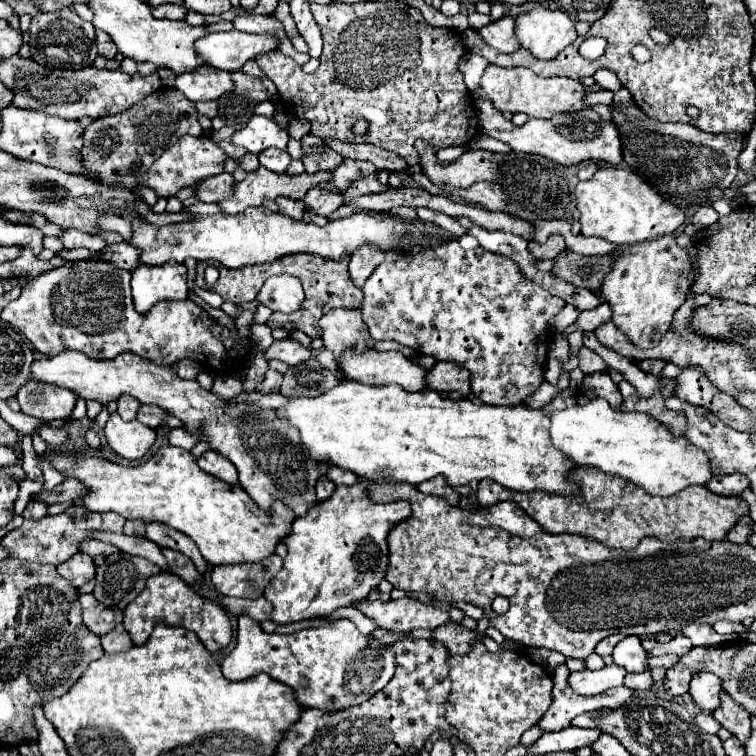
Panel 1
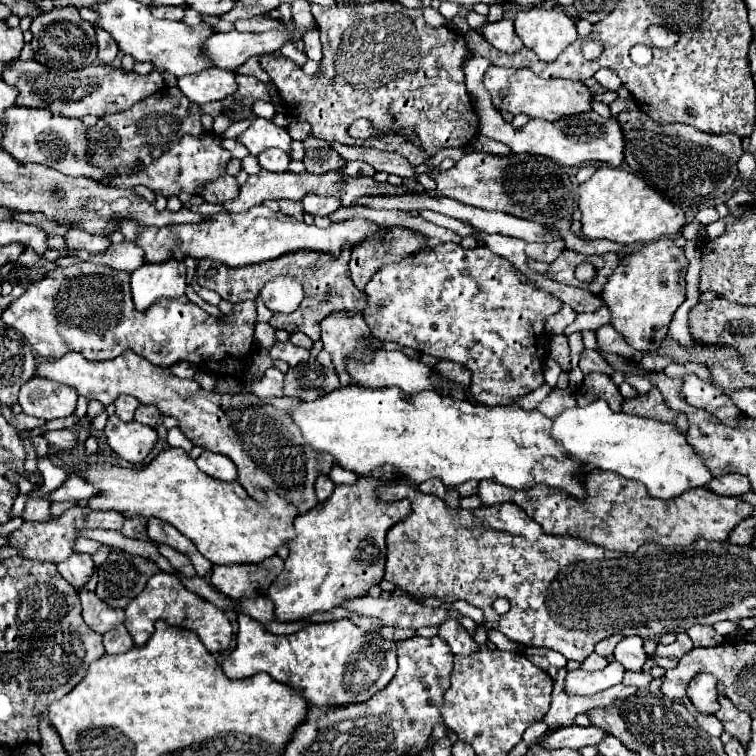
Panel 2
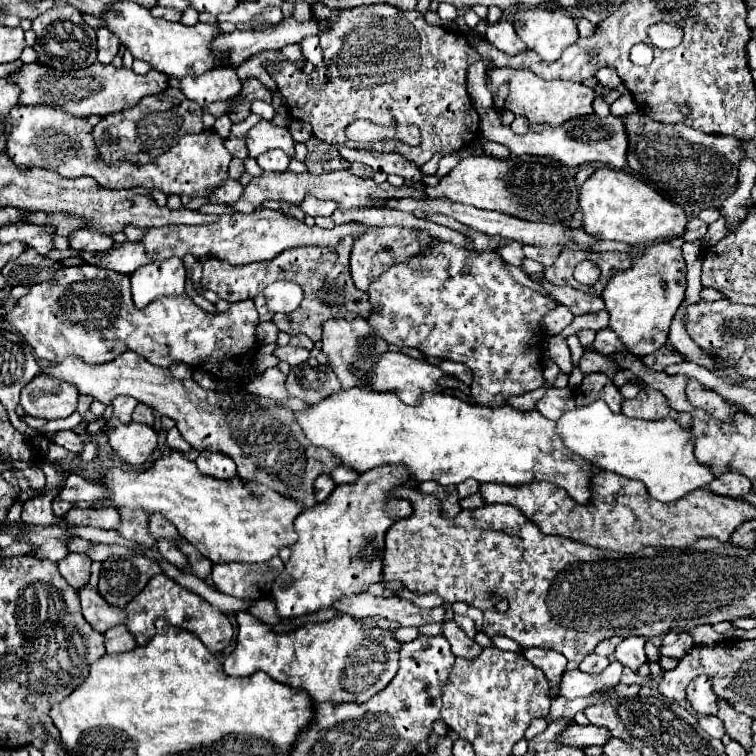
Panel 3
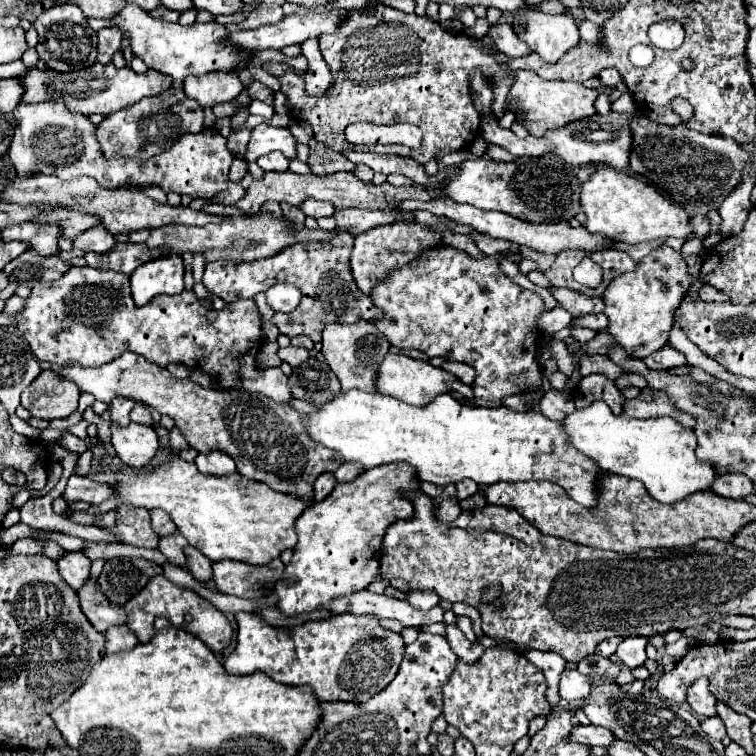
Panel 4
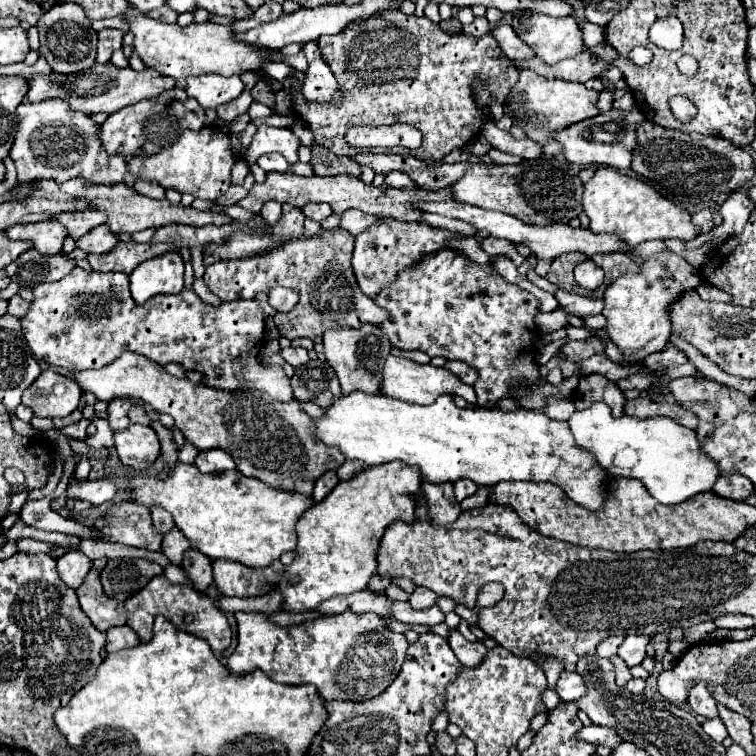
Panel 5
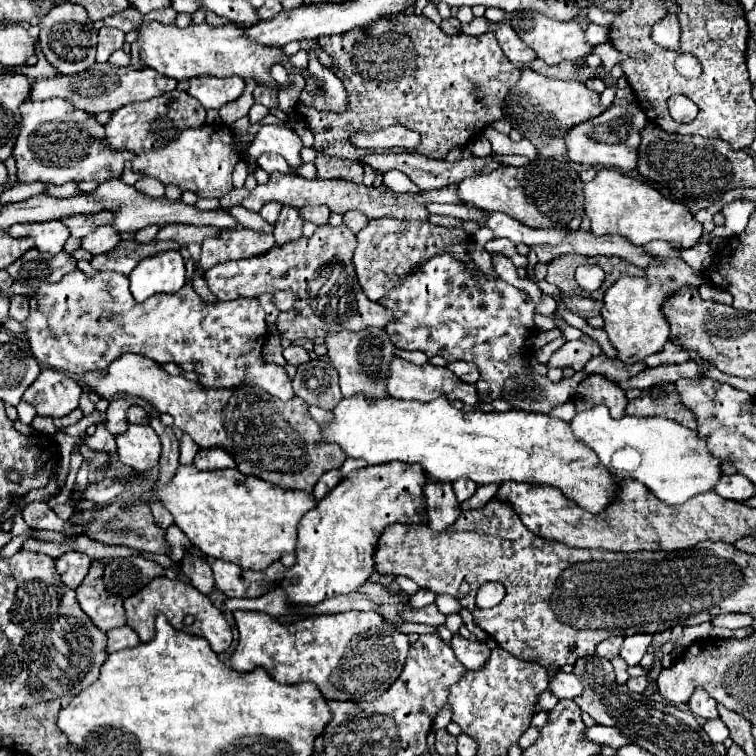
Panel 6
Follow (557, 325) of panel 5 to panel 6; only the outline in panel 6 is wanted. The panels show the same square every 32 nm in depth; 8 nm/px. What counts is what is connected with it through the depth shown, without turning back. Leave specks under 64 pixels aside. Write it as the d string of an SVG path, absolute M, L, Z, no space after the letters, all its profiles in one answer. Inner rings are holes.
M535 314L534 325L538 330L548 331L556 328L557 315L554 316L542 316L541 314Z

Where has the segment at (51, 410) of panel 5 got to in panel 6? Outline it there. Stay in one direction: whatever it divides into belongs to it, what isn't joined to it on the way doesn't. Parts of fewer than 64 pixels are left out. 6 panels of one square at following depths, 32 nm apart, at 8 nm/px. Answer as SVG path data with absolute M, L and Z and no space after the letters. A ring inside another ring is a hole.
M42 370L34 384L24 392L24 400L34 404L38 416L66 416L78 408L82 388L68 374L56 370Z

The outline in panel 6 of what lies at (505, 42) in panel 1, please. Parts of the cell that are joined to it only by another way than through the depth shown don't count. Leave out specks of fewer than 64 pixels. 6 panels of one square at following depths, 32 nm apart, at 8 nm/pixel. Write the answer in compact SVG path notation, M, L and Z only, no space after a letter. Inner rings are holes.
M502 24L498 30L496 30L496 40L502 48L502 52L506 54L506 58L520 70L528 68L528 64L532 60L536 60L536 52L532 48L528 48L518 36L516 32L512 30L512 26L508 24Z

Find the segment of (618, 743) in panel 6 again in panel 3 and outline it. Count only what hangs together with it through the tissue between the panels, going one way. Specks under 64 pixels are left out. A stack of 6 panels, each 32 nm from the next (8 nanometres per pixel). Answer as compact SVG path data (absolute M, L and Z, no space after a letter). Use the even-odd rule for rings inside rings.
M574 724L572 728L568 728L568 732L564 732L564 736L560 736L562 744L572 744L572 746L602 746L612 738L612 734L606 728L600 726L578 726Z

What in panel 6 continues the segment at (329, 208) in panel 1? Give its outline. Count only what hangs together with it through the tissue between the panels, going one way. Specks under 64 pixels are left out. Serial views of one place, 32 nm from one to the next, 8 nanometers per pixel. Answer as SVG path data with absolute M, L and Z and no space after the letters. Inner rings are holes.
M304 206L304 208L300 208L300 216L306 222L312 222L316 226L324 226L324 224L328 224L330 210L328 210L328 206Z

